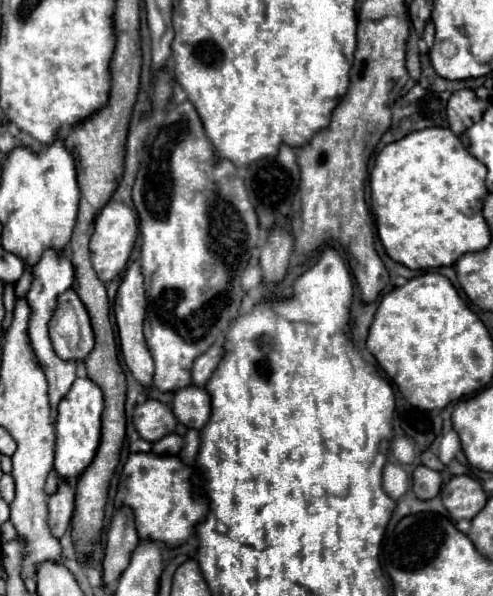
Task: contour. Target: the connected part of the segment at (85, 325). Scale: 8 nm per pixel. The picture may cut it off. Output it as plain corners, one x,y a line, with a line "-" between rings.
66,290
58,298
58,308
50,322
50,338
56,354
64,360
80,362
94,348
88,312
74,290

